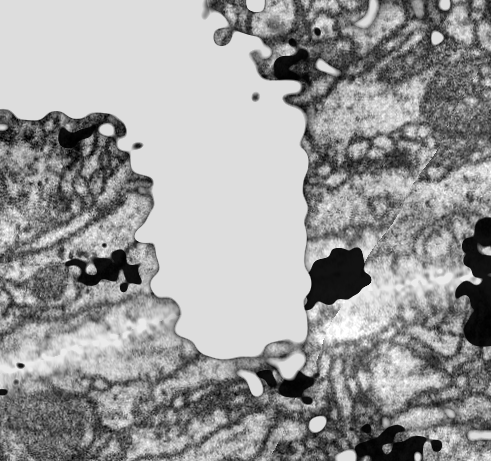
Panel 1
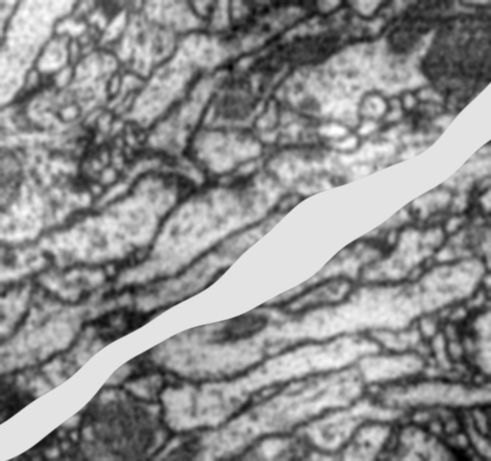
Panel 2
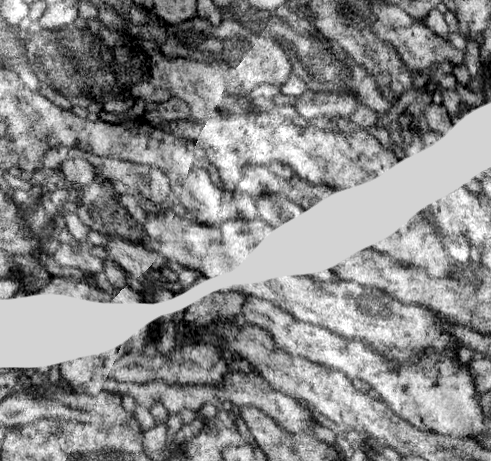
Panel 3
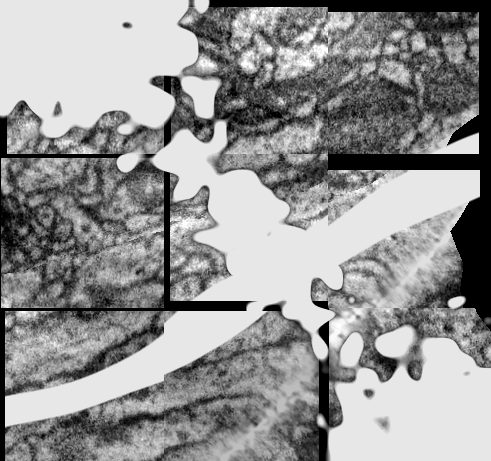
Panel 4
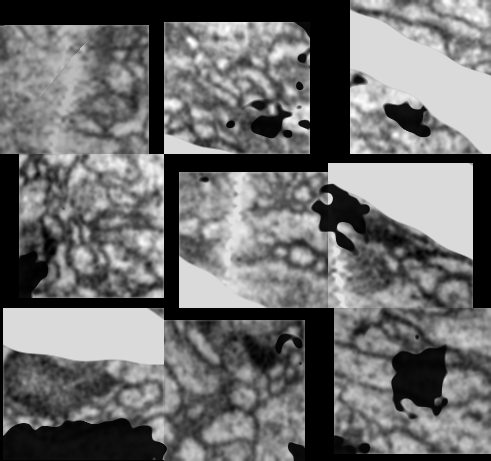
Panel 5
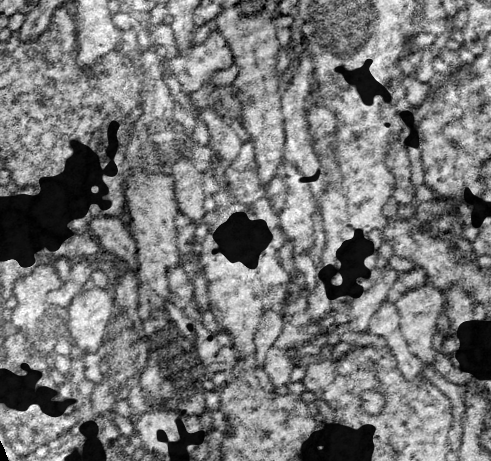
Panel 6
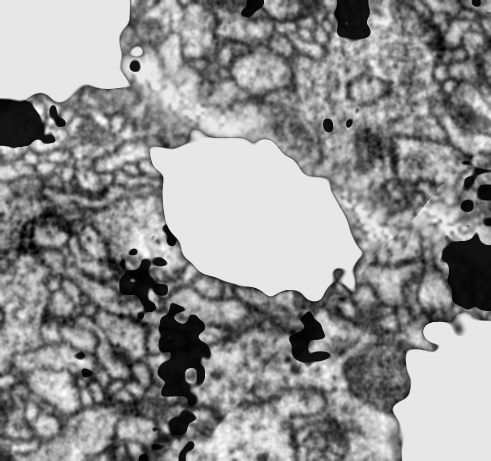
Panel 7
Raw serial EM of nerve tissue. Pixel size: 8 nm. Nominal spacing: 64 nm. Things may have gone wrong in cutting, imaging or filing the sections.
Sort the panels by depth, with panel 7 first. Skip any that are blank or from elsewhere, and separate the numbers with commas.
7, 6, 5, 4, 3, 2, 1

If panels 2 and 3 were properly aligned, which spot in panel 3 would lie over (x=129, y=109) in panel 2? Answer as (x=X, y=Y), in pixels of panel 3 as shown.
(x=433, y=46)

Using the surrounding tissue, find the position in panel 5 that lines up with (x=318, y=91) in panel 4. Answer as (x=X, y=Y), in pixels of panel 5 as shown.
(x=277, y=147)

